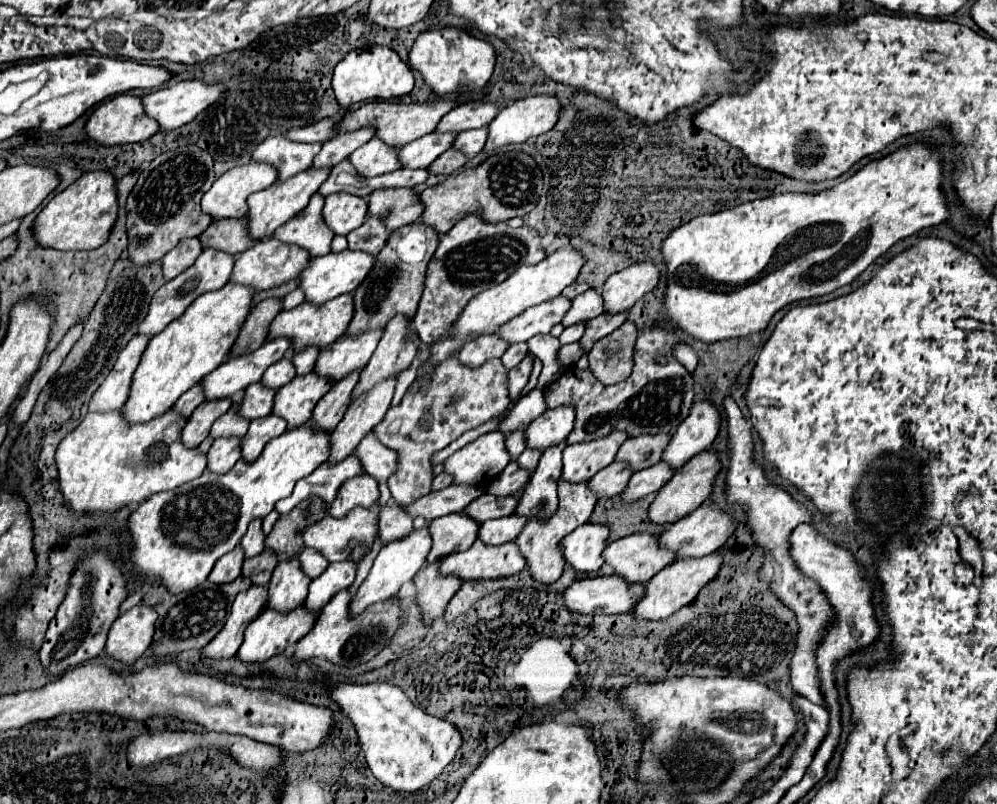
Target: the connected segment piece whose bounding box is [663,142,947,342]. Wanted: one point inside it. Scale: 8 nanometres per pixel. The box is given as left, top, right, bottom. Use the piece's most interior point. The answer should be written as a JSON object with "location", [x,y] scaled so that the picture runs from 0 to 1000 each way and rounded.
{"location":[729,340]}

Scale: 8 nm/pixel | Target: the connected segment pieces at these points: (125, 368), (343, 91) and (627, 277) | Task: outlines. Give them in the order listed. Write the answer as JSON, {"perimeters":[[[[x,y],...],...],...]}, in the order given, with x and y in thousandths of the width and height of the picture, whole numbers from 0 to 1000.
{"perimeters":[[[[137,415],[119,440],[113,460],[105,470],[105,475],[99,480],[95,493],[89,500],[91,512],[109,512],[109,510],[119,510],[129,495],[131,485],[131,473],[133,465],[139,455],[141,440],[145,438],[151,418],[141,418]]],[[[369,55],[364,62],[352,62],[336,85],[334,92],[334,114],[342,132],[342,139],[348,139],[352,129],[364,124],[394,124],[406,119],[414,109],[414,90],[400,72],[396,62],[384,55]]],[[[639,326],[623,338],[609,346],[605,356],[605,373],[609,388],[625,388],[635,383],[635,378],[653,363],[661,351],[663,336],[653,326]]]]}

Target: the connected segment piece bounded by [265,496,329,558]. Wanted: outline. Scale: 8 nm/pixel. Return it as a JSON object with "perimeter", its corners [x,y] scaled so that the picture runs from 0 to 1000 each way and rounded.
{"perimeter":[[[310,617],[290,639],[282,639],[272,664],[266,669],[266,679],[274,682],[282,694],[294,694],[304,684],[304,659],[328,642],[330,627],[318,617]]]}

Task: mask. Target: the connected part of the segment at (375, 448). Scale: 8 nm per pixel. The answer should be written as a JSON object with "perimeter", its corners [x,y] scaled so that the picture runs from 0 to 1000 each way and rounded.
{"perimeter":[[[368,537],[368,542],[364,542],[364,547],[356,557],[354,567],[358,567],[364,585],[378,597],[386,600],[388,592],[392,592],[392,587],[396,587],[396,572],[398,572],[396,562],[392,562],[390,557],[380,552],[380,547],[376,545],[374,537]]]}

